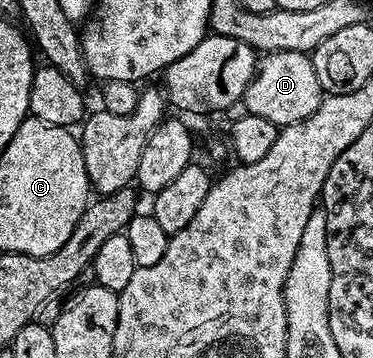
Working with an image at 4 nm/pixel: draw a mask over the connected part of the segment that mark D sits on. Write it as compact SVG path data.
M276 51L267 53L258 62L254 78L248 83L246 94L241 99L245 112L261 115L279 127L291 125L300 119L308 119L323 99L320 79L316 79L316 67L311 54L300 51Z

